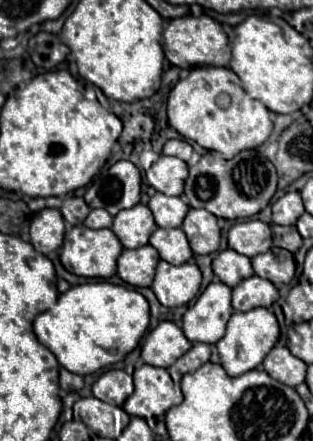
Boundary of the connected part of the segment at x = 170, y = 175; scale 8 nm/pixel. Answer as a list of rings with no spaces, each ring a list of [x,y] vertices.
[[[162,155],[146,173],[148,185],[164,195],[182,195],[186,177],[188,165],[182,159],[168,155]]]

